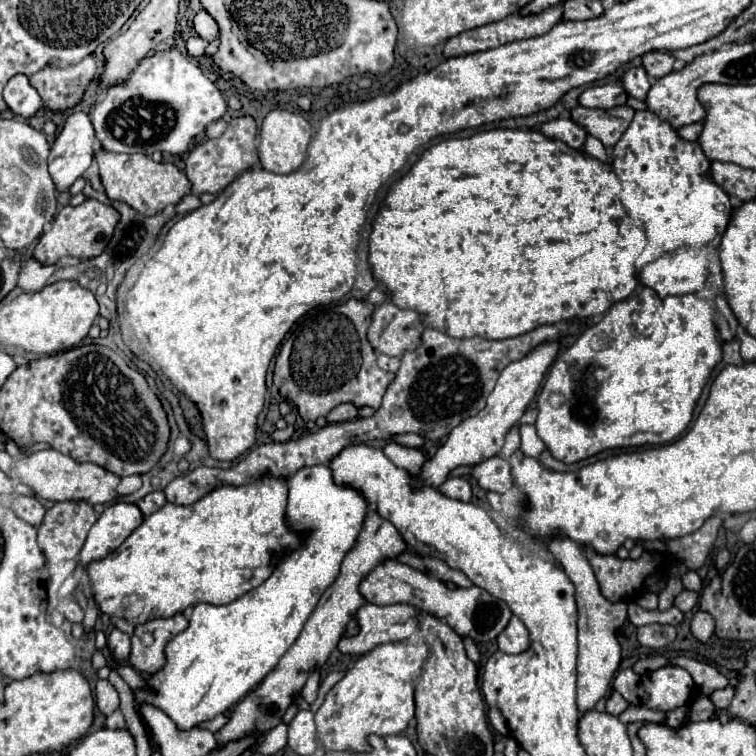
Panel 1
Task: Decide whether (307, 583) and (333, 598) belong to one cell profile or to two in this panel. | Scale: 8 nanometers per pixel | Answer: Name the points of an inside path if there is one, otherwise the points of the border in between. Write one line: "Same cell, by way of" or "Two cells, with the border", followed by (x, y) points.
Two cells, with the border (296, 640), (299, 634), (301, 634), (305, 622), (317, 607), (318, 601), (325, 593), (325, 590), (337, 579), (343, 558), (354, 547)

